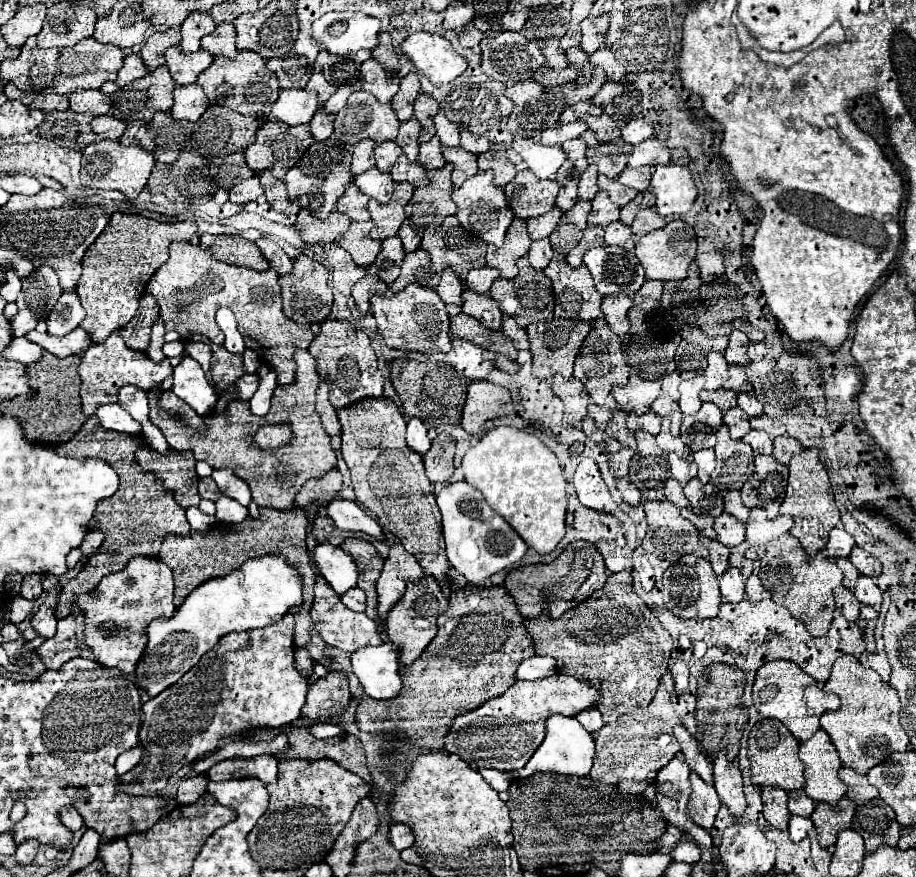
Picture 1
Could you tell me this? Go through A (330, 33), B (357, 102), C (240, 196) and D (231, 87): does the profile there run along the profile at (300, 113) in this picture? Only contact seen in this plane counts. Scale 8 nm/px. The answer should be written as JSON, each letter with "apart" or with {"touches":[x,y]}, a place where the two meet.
{"A":"apart","B":"apart","C":"apart","D":{"touches":[277,97]}}

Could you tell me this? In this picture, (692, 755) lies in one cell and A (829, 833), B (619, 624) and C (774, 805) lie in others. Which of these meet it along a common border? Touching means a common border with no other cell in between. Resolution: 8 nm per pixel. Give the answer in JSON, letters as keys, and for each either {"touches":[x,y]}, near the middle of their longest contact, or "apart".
{"A":"apart","B":"apart","C":"apart"}

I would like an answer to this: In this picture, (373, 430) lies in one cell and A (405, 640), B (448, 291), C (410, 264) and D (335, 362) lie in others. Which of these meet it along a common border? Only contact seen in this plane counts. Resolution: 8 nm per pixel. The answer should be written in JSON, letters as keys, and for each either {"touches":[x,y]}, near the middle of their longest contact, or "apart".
{"A":{"touches":[434,578]},"B":"apart","C":"apart","D":{"touches":[359,401]}}

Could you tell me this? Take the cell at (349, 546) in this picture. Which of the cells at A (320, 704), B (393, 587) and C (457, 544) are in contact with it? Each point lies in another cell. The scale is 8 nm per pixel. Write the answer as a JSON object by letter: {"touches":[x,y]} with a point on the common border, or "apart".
{"A":"apart","B":{"touches":[376,592]},"C":"apart"}

